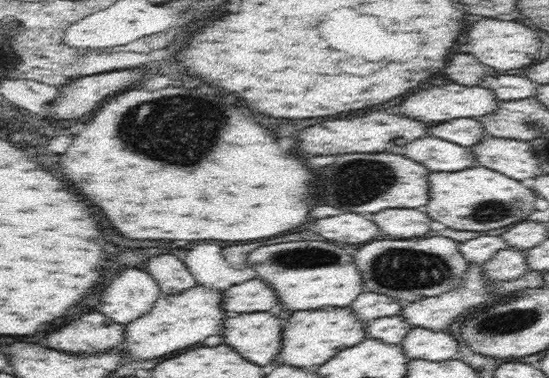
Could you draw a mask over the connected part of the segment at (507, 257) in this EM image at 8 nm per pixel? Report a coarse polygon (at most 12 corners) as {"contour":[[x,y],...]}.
{"contour":[[505,248],[481,265],[487,282],[525,275],[525,250]]}

